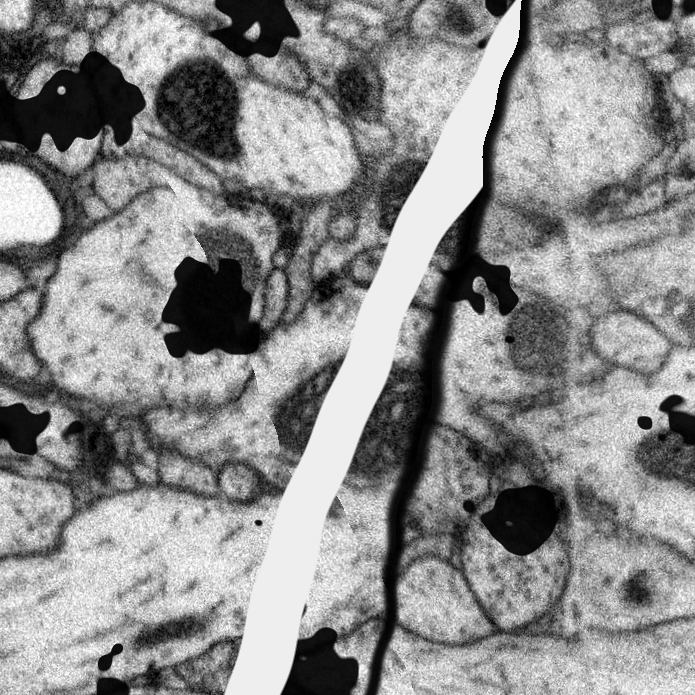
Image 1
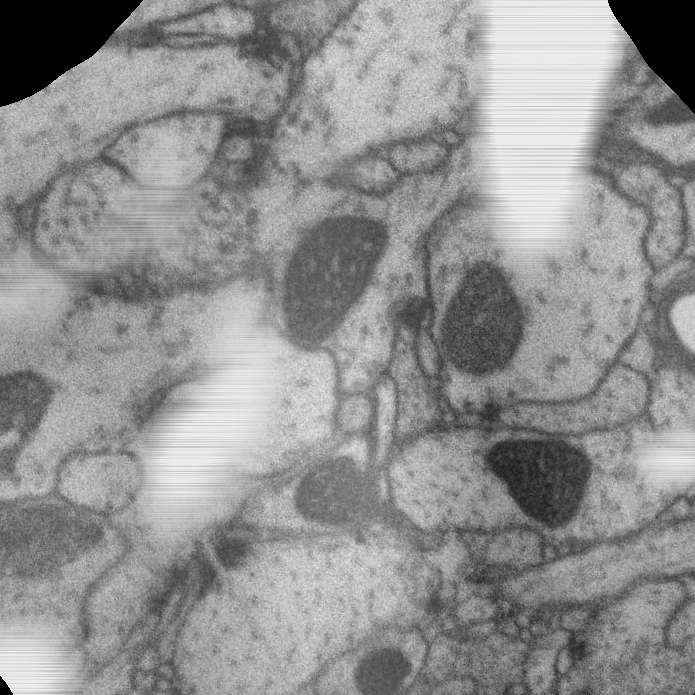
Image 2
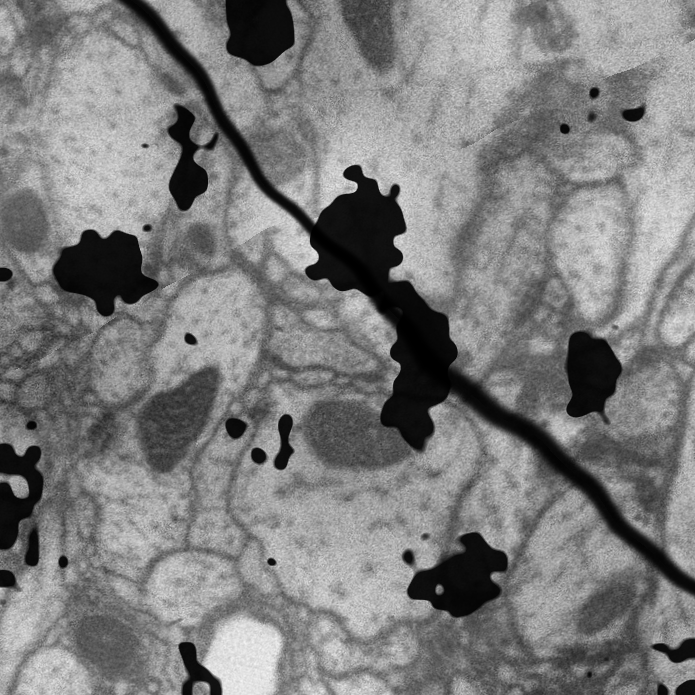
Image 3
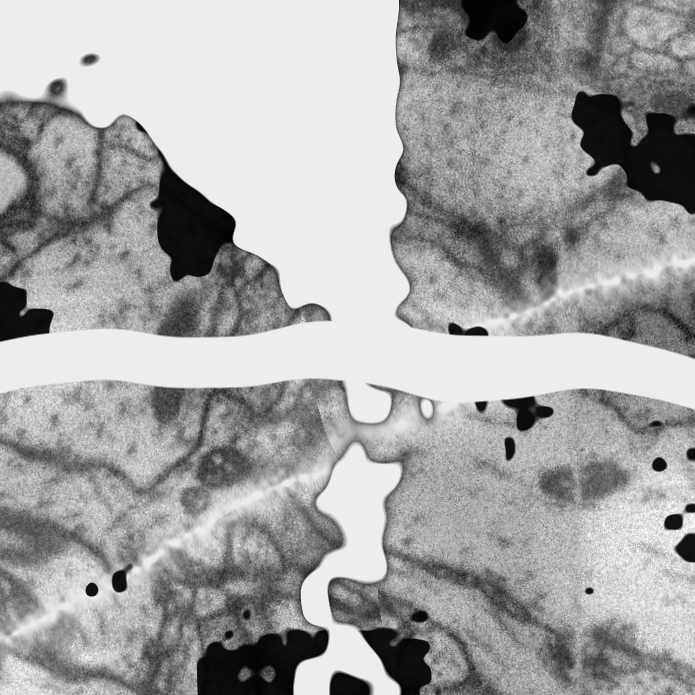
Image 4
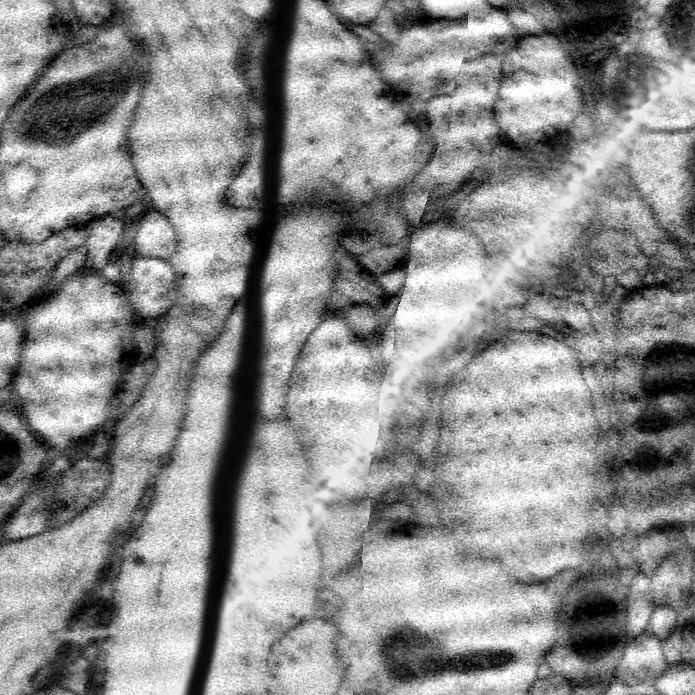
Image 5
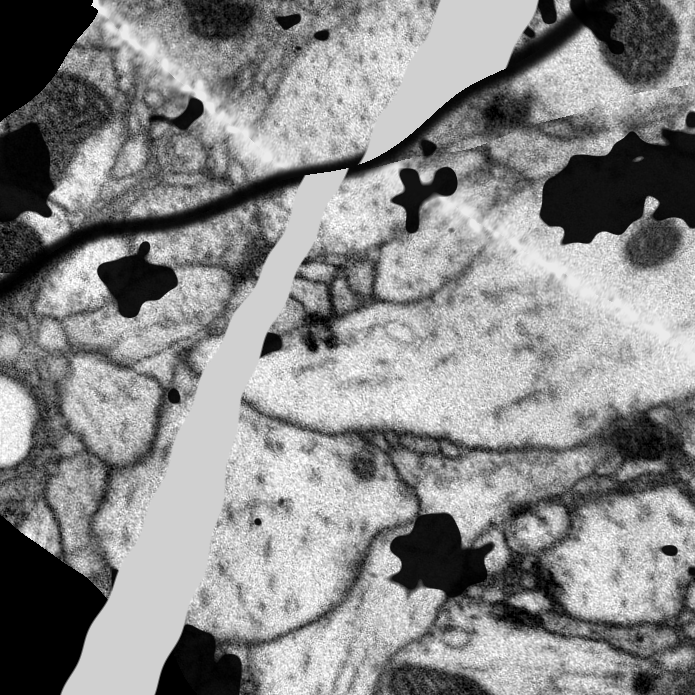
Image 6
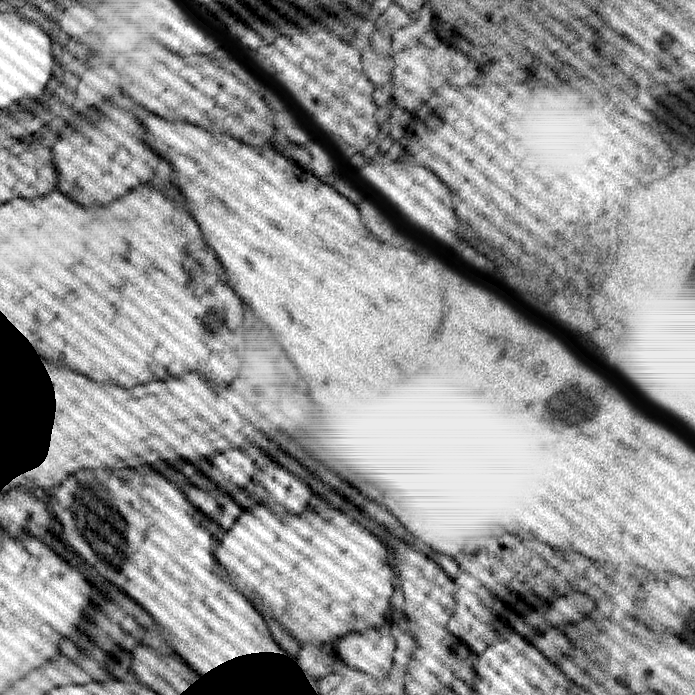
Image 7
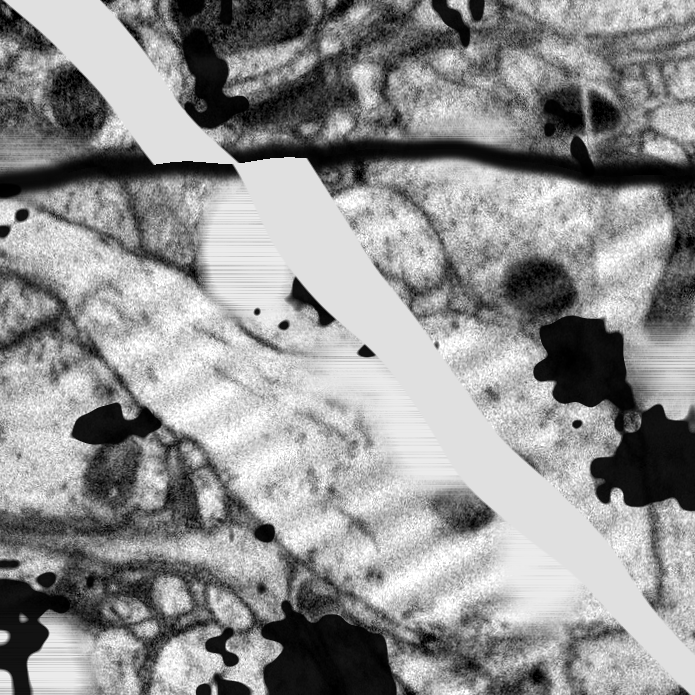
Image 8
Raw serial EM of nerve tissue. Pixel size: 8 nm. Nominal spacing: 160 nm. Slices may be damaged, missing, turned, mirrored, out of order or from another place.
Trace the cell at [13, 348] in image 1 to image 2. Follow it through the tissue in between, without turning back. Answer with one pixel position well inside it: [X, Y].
[649, 184]

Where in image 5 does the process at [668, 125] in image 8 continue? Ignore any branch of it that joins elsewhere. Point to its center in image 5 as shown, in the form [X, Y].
[681, 687]

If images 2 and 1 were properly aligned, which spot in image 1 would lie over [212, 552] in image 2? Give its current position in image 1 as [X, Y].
[563, 229]

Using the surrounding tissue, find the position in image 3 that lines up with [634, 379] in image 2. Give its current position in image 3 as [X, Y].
[218, 543]

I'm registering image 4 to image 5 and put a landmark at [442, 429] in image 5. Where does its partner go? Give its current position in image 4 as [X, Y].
[453, 224]

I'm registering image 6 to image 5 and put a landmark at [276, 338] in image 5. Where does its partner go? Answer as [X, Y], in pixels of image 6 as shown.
[441, 324]

